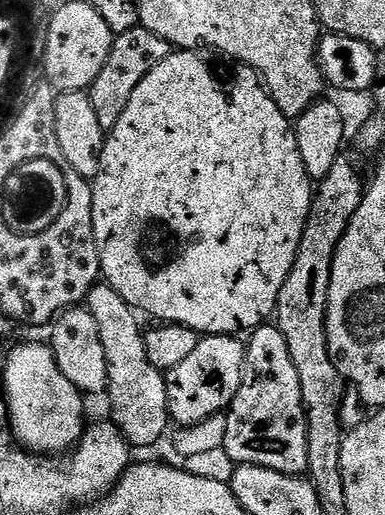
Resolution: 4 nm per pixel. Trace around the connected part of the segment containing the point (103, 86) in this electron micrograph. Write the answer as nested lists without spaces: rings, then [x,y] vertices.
[[[137,27],[113,36],[110,47],[110,59],[106,59],[106,67],[98,71],[98,79],[87,90],[90,103],[94,103],[94,112],[98,114],[98,123],[102,123],[105,131],[110,131],[118,119],[122,119],[122,111],[126,111],[126,103],[130,103],[130,95],[134,95],[134,87],[174,52],[174,46],[166,39],[154,35],[150,30]]]

